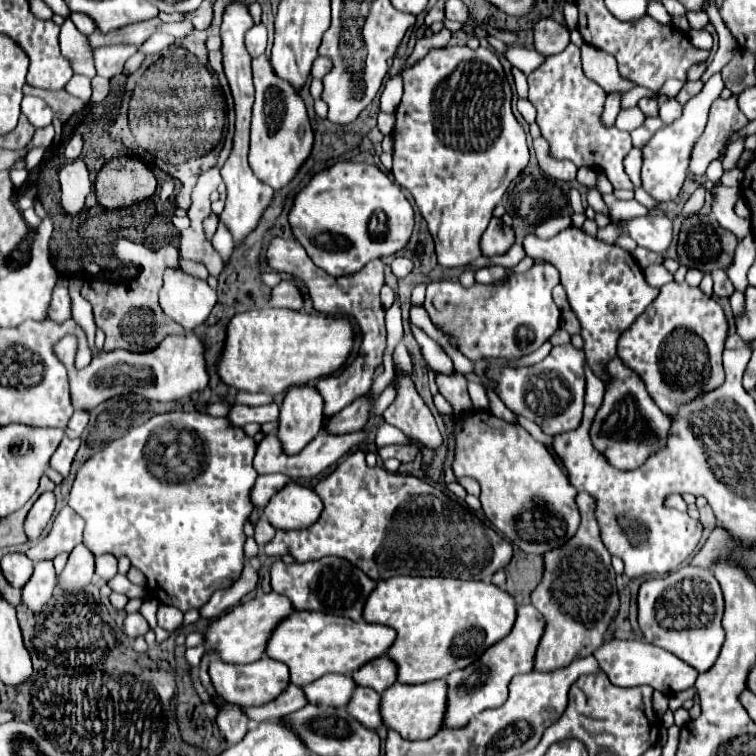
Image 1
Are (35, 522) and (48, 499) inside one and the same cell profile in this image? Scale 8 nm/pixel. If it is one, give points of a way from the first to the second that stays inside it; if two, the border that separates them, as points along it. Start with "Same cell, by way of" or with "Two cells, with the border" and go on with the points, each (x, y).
Same cell, by way of (38, 510)

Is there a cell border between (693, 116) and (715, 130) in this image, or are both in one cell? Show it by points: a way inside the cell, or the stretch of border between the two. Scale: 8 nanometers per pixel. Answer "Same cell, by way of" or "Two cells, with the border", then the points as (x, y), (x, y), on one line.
Two cells, with the border (689, 178), (687, 168), (692, 147), (696, 139), (699, 139), (700, 135), (704, 132), (711, 104), (720, 97)

